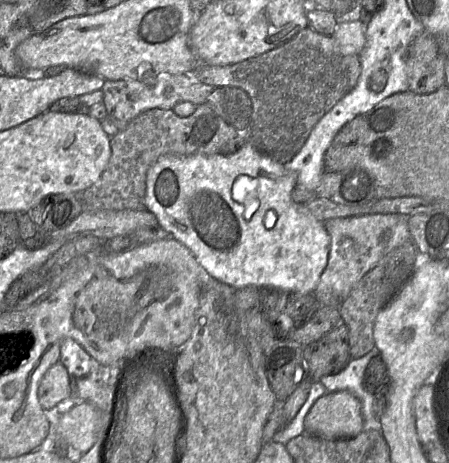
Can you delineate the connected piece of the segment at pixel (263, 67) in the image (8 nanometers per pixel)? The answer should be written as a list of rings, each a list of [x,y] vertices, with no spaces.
[[[308,26],[285,44],[261,55],[226,66],[199,63],[185,75],[215,88],[231,86],[242,89],[252,103],[248,128],[245,132],[241,132],[245,142],[285,165],[301,150],[319,120],[354,89],[360,74],[361,64],[358,55],[343,55],[331,35],[320,34]]]

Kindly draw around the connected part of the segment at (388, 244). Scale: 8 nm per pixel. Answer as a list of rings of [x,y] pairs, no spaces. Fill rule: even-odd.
[[[396,213],[338,217],[324,223],[330,235],[330,248],[327,266],[313,292],[316,298],[330,293],[342,302],[354,285],[388,253],[412,240],[408,217]]]

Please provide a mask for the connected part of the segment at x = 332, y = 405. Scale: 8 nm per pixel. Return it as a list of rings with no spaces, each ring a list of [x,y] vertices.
[[[349,391],[325,394],[310,409],[304,422],[304,428],[306,433],[327,440],[354,437],[366,428],[361,402]]]

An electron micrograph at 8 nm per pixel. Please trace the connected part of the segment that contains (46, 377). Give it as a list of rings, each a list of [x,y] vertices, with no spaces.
[[[57,362],[43,375],[38,387],[38,399],[46,412],[60,408],[60,404],[68,402],[74,395],[74,379],[66,367]]]

